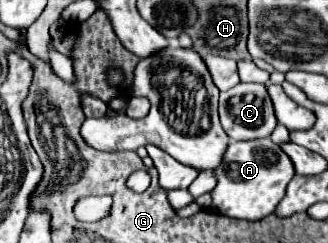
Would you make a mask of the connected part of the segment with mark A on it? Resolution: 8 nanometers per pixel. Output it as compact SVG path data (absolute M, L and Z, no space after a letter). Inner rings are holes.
M253 139L241 143L231 141L225 159L217 169L217 187L213 189L213 211L237 219L259 221L275 211L293 175L293 161L271 139Z

